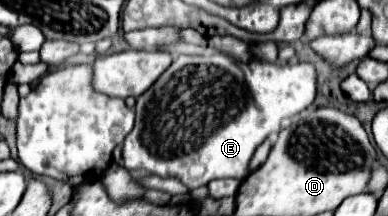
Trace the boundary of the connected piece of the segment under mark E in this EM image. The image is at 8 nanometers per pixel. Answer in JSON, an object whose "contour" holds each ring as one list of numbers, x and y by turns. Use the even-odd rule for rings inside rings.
{"contour":[[223,52,205,56,177,56,173,64,159,76,159,80,137,98,135,128,125,138,123,164,129,170,145,170,161,178,179,178,191,190,207,186,215,178,243,180,249,176,249,162,255,148,267,136,281,130,281,120,287,120,293,114,305,110,315,100,315,82,315,68,303,62,275,66,253,60,251,64,245,64,243,72,237,60],[247,74,255,74,251,84]]}

